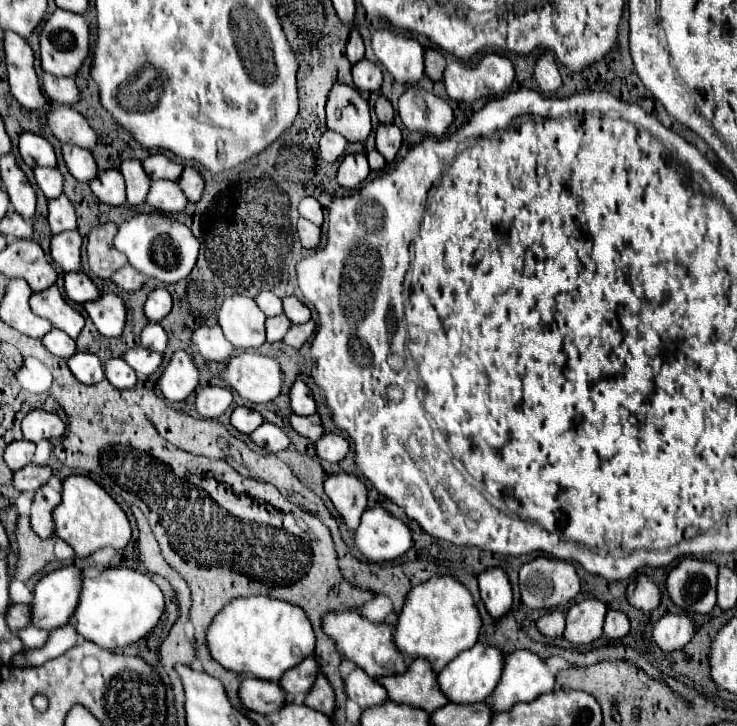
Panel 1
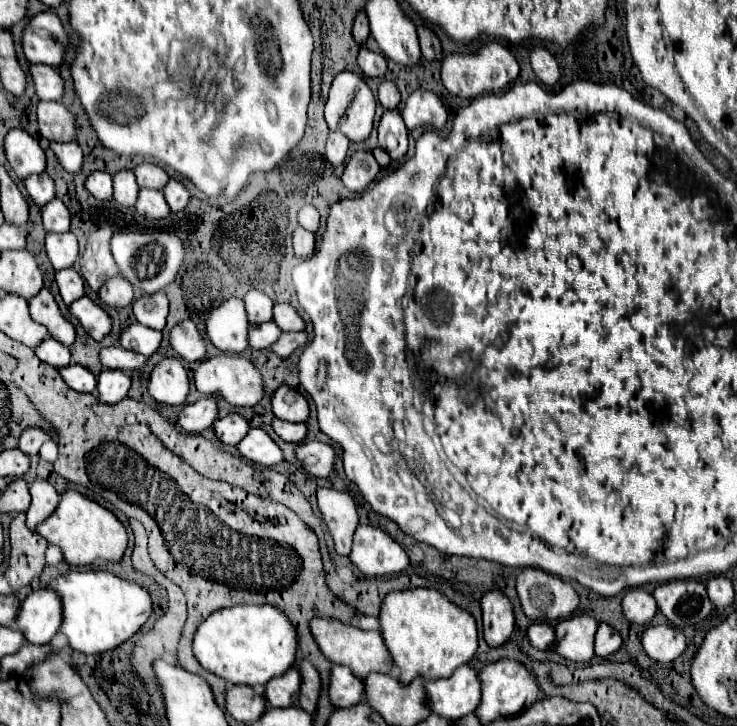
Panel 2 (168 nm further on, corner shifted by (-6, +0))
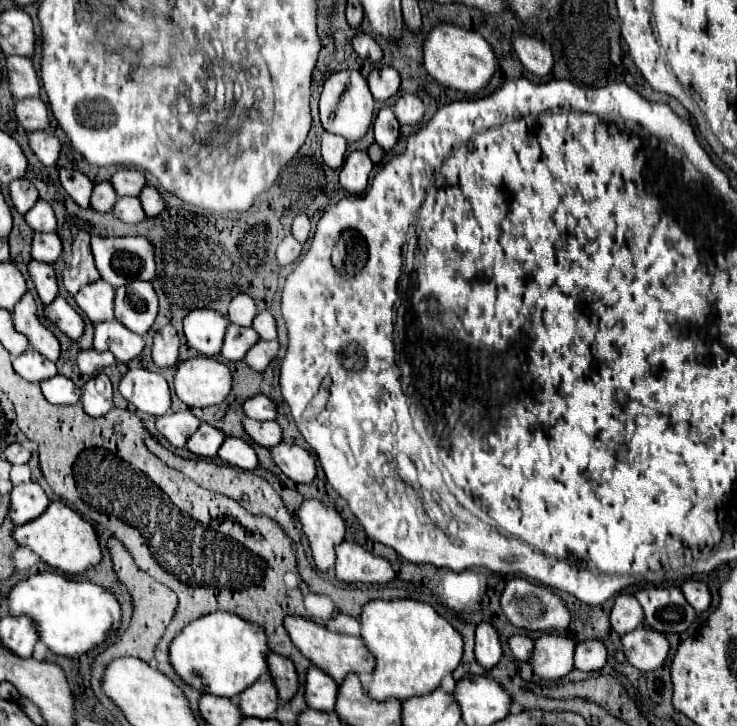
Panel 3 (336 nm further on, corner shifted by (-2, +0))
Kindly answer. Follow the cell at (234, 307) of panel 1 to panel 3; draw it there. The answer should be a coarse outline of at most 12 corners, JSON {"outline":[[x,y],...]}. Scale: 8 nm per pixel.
{"outline":[[214,309],[184,317],[184,335],[202,355],[220,355],[230,319]]}

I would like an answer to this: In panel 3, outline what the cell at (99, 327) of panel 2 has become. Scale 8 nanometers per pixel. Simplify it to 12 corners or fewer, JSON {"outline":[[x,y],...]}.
{"outline":[[64,297],[46,307],[70,339],[84,333],[84,317]]}

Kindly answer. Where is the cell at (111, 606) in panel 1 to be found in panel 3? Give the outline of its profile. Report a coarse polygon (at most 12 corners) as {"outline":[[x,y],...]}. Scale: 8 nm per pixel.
{"outline":[[44,571],[8,595],[56,655],[76,657],[122,623],[92,581]]}

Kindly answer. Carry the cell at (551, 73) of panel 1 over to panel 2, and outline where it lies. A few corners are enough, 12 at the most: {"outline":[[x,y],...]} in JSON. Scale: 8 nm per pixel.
{"outline":[[532,49],[530,63],[544,85],[560,79],[556,59],[546,49]]}

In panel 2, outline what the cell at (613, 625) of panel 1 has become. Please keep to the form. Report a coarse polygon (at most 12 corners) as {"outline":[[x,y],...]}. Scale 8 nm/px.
{"outline":[[600,625],[596,631],[594,653],[608,657],[618,651],[622,637],[610,627]]}

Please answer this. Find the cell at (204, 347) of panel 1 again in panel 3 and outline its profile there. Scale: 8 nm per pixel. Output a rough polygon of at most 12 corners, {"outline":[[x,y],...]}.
{"outline":[[162,327],[152,345],[154,363],[176,367],[180,337]]}

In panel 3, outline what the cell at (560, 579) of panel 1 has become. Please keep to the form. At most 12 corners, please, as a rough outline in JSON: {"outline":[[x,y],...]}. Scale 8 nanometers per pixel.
{"outline":[[514,577],[502,593],[512,625],[562,633],[566,603],[546,585]]}

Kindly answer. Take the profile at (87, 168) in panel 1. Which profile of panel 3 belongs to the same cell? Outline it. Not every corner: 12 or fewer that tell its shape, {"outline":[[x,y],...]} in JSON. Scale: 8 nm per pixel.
{"outline":[[28,133],[42,165],[58,163],[62,145],[54,133]]}

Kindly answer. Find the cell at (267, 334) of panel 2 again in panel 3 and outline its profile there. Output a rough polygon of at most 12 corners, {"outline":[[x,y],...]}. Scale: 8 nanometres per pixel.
{"outline":[[230,325],[220,357],[244,359],[260,337],[252,327]]}

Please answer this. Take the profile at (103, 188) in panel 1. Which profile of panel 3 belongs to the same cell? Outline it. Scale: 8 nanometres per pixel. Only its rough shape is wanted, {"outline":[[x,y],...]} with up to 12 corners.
{"outline":[[60,169],[62,187],[90,207],[94,183],[76,169]]}

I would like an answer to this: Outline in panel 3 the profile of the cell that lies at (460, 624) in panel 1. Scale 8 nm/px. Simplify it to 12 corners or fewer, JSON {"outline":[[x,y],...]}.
{"outline":[[374,599],[362,639],[376,701],[434,691],[462,635],[414,599]]}

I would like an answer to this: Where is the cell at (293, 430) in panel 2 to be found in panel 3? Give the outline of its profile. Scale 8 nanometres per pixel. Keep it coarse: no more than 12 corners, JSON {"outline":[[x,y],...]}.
{"outline":[[242,421],[250,439],[264,447],[282,441],[276,421]]}

